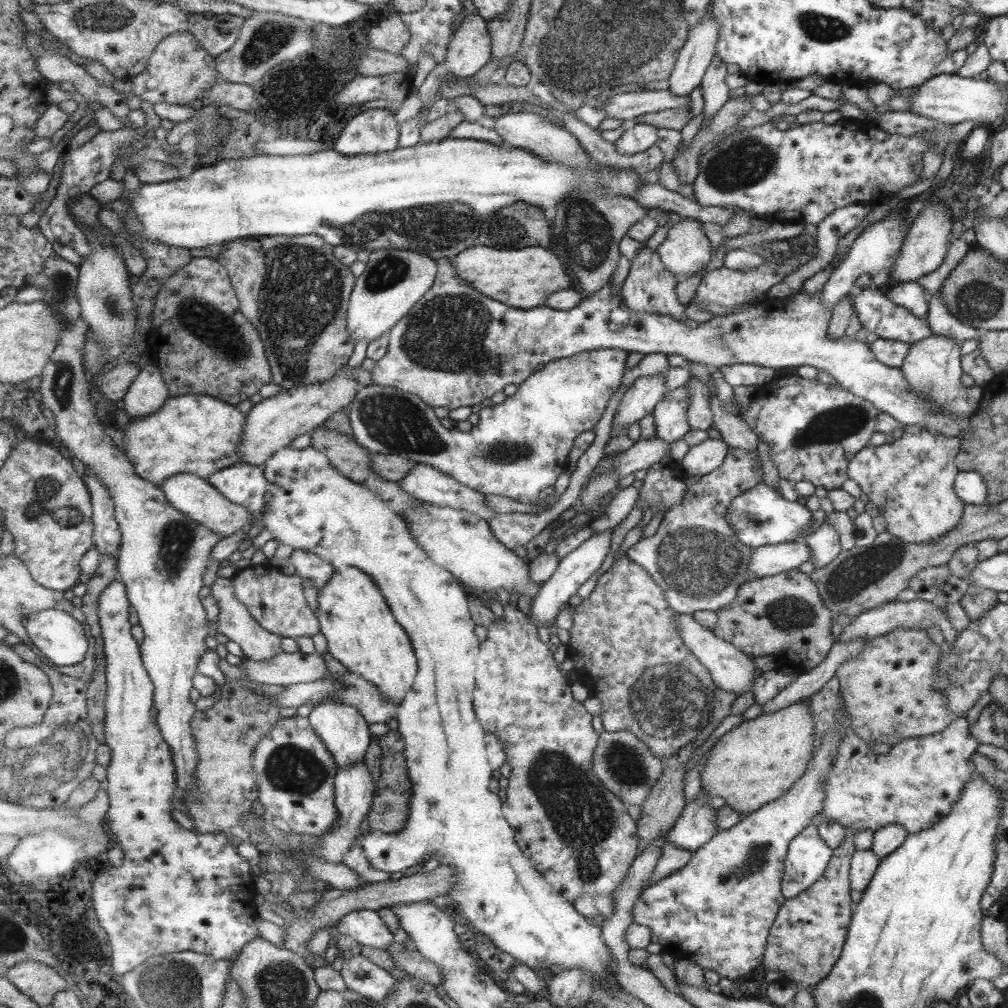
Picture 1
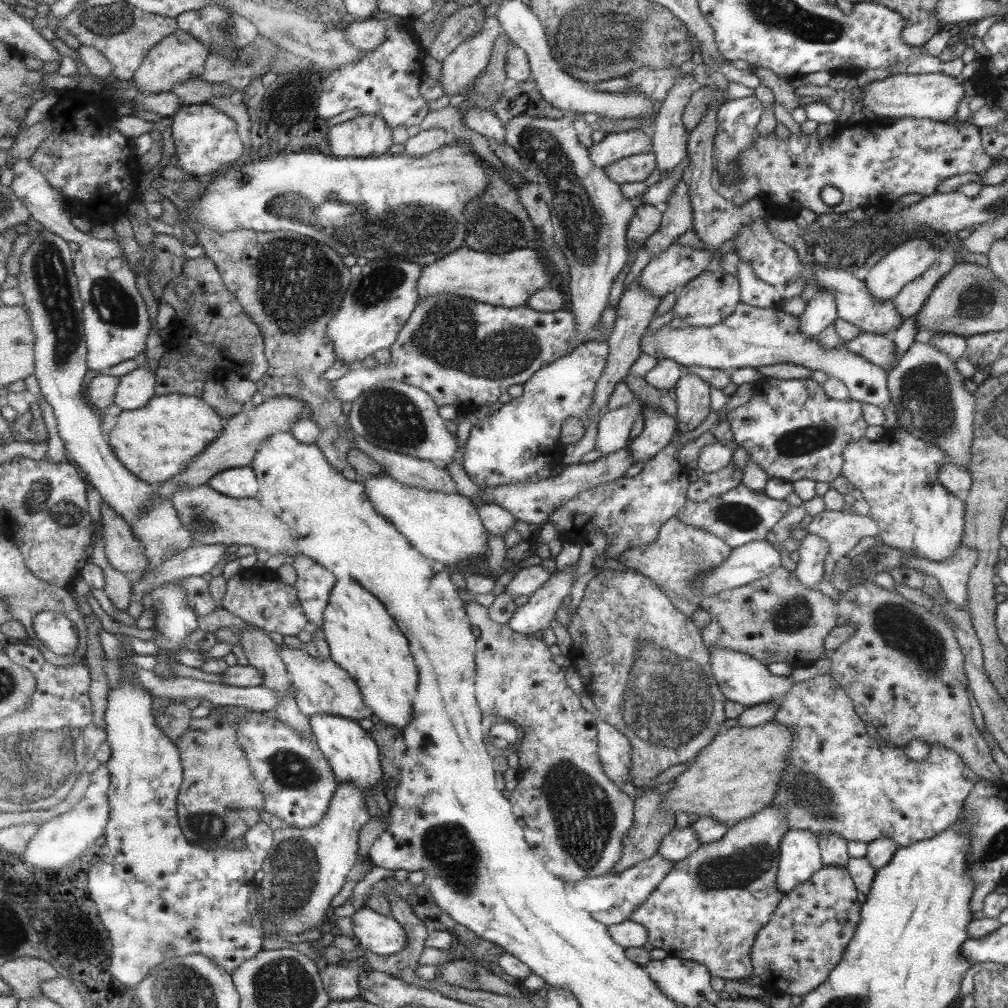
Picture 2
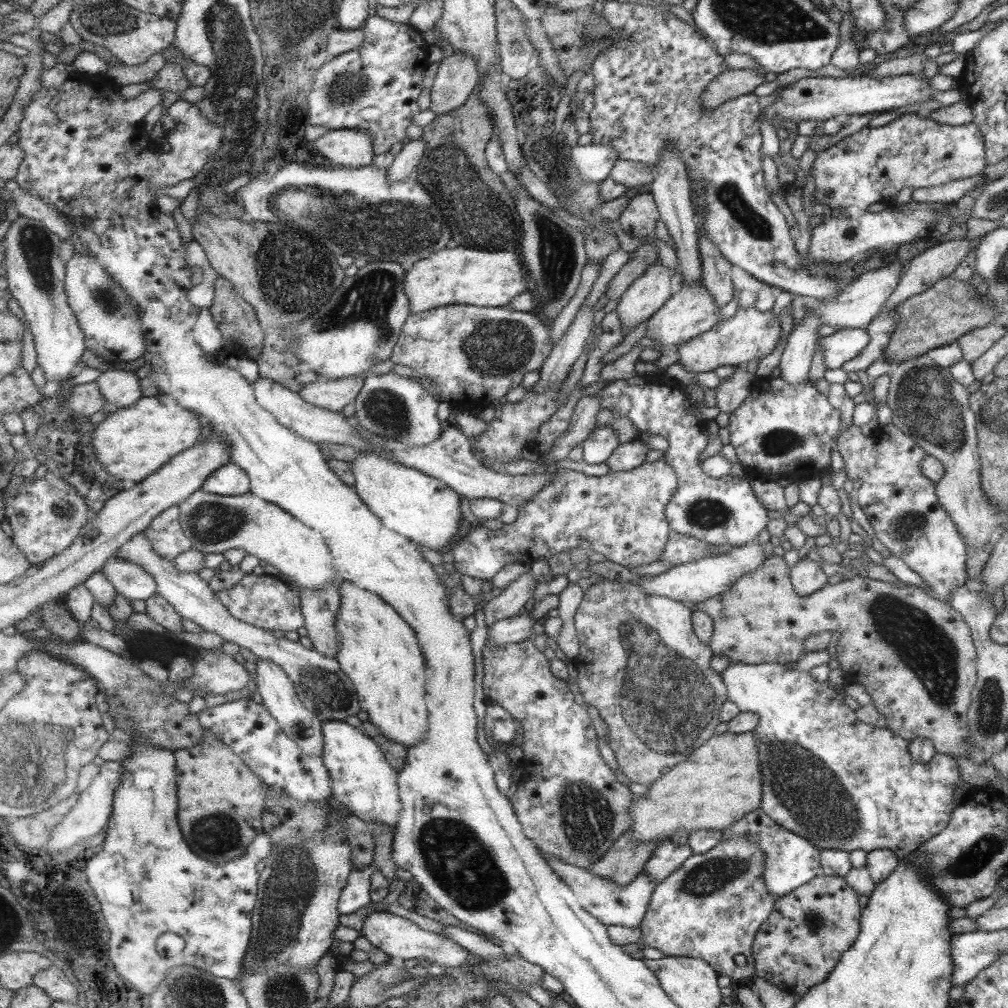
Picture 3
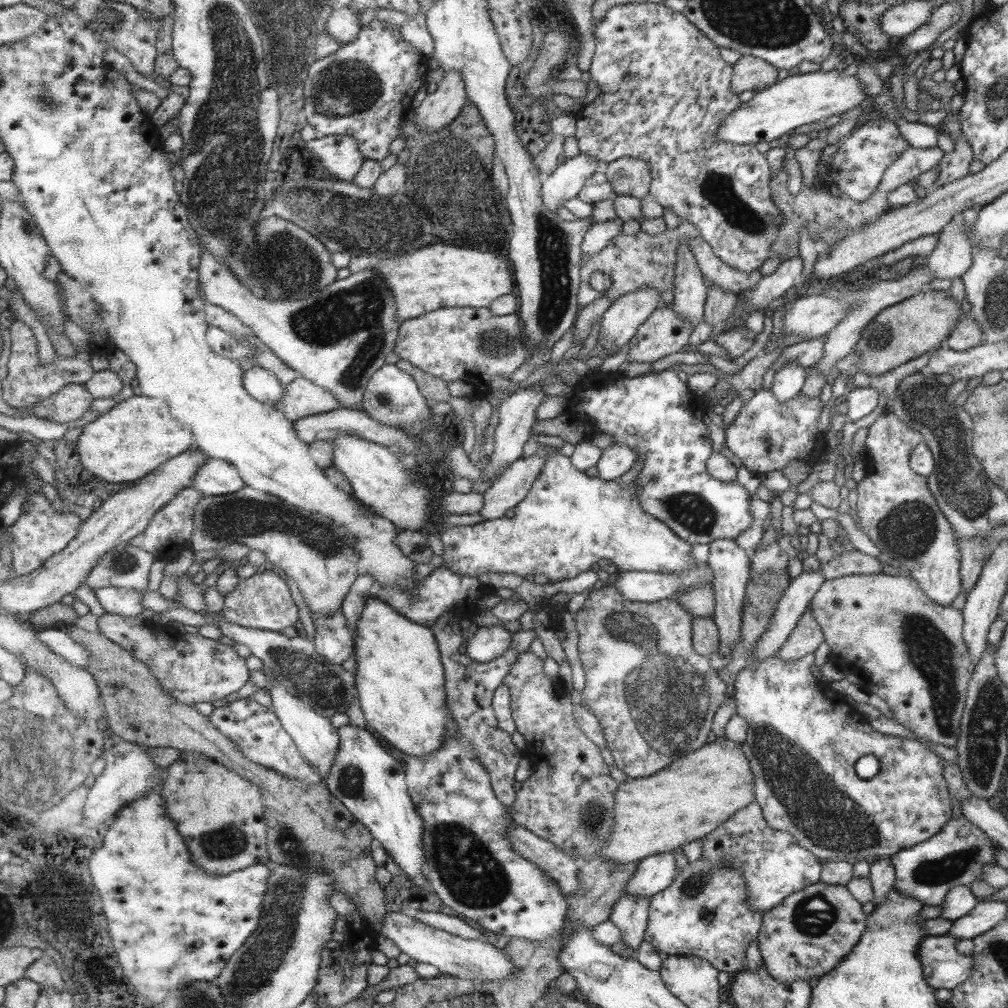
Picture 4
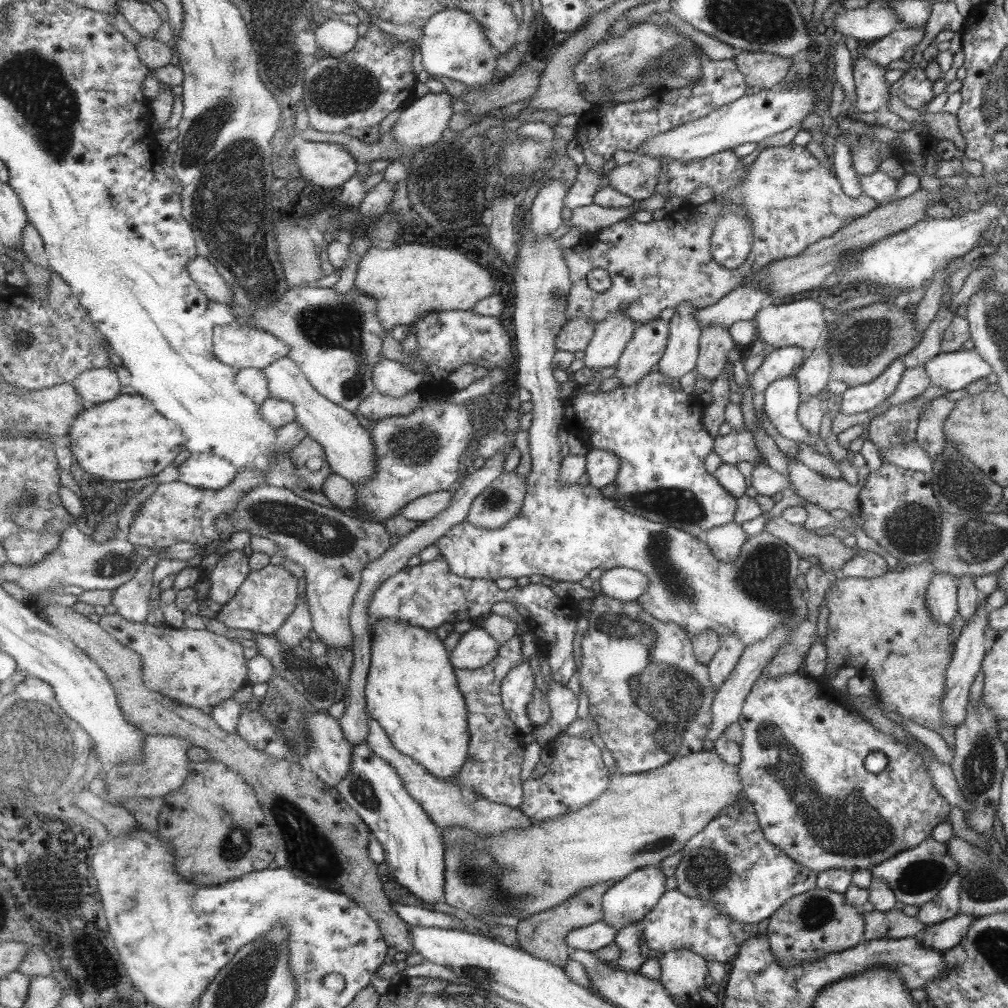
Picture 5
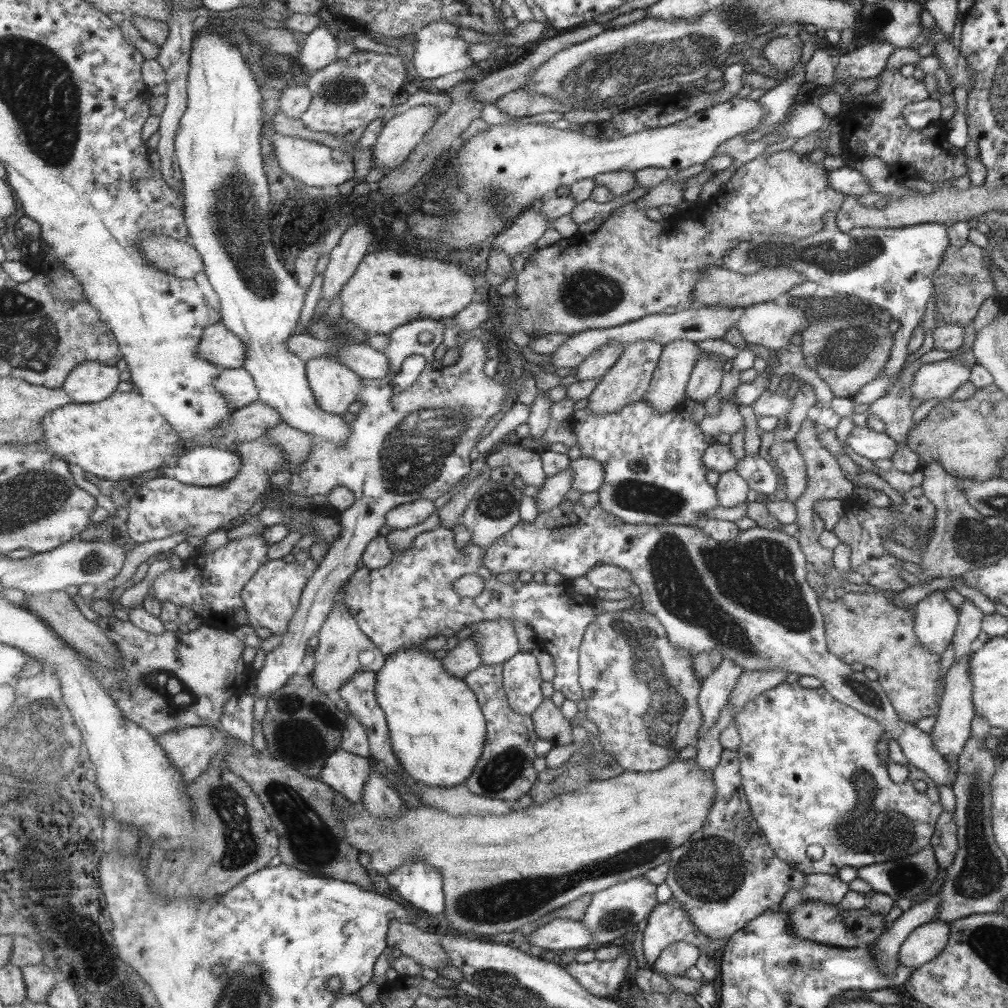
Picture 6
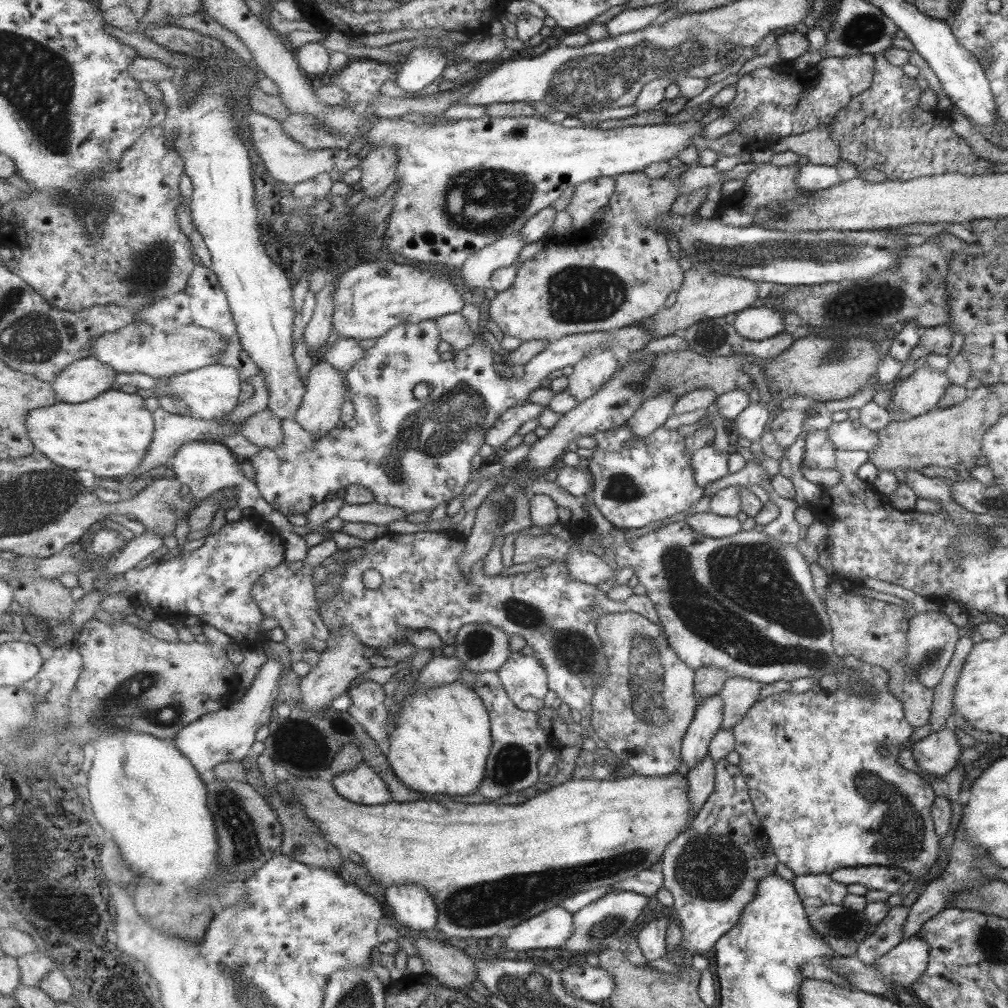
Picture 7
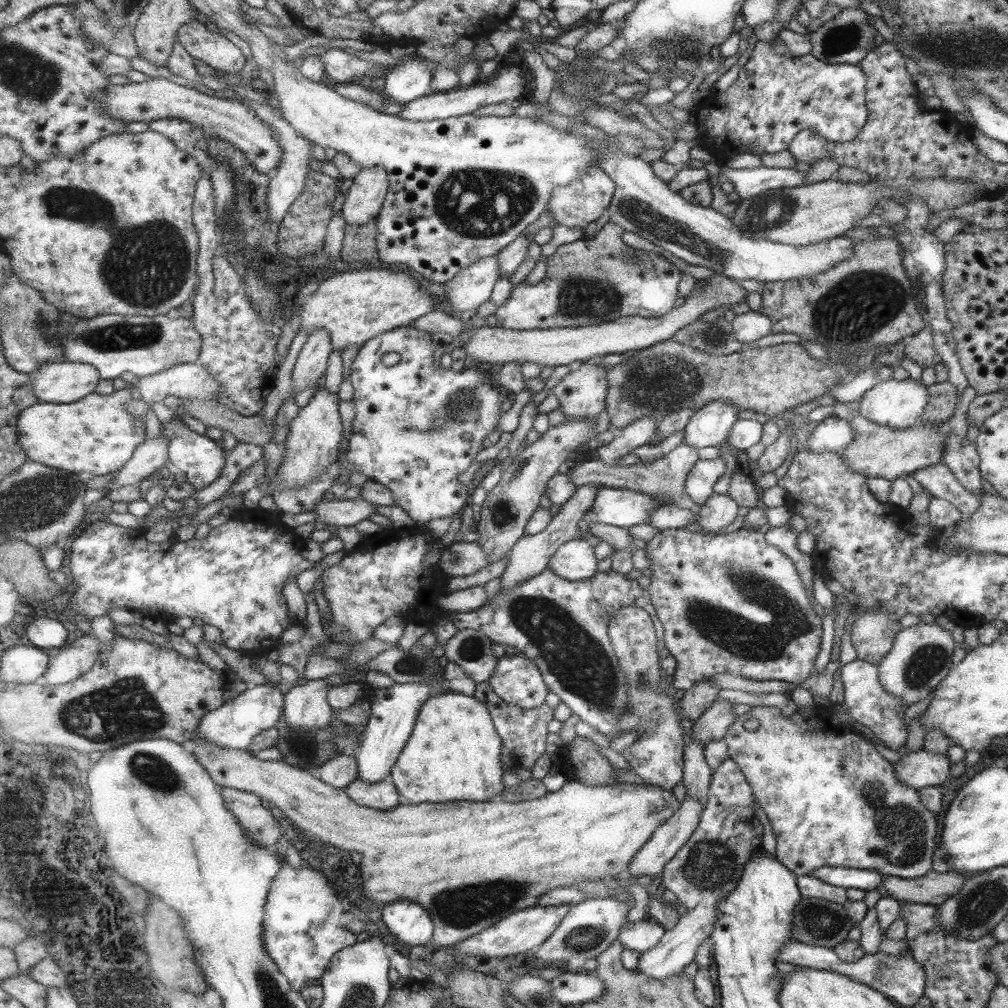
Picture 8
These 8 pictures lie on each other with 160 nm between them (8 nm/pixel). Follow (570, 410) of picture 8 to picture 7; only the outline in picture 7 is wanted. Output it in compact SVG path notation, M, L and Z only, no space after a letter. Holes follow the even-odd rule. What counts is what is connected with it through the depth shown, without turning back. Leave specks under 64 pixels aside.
M609 349L592 351L573 367L566 390L579 404L587 400L617 368L617 359Z

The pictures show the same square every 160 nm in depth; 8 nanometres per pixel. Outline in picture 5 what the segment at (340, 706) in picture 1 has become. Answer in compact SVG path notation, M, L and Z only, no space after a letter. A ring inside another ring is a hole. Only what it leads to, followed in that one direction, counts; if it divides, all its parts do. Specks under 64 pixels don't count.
M363 741L354 746L352 756L352 769L336 790L344 797L365 821L365 824L372 830L374 836L379 840L384 852L385 862L389 866L390 875L397 879L397 882L407 891L415 896L421 897L429 904L437 904L445 898L445 847L442 838L442 828L433 822L429 813L410 795L405 788L404 781L397 769L369 746L368 741Z

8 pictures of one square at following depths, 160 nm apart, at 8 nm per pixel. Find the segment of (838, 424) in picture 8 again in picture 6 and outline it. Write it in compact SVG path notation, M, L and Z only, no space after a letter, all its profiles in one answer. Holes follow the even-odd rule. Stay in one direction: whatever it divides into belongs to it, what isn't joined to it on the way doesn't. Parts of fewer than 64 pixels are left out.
M854 425L847 435L847 444L859 456L871 461L891 459L896 446L895 441L884 432L873 432L863 425Z

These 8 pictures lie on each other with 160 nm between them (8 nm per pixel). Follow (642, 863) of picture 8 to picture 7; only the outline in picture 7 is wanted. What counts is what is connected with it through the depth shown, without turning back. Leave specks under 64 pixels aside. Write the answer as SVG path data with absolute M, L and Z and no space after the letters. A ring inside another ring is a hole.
M705 755L693 768L686 773L688 781L688 799L692 805L692 815L695 816L705 799L711 794L714 786L713 759Z

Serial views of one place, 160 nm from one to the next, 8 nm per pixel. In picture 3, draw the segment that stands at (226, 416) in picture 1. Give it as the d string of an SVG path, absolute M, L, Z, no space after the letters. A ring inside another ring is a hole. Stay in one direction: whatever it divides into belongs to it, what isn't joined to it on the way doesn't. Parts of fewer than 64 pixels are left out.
M167 394L157 398L141 398L135 406L113 409L95 431L97 460L114 476L133 485L146 480L163 468L171 458L195 446L203 434L204 420L200 414L177 404Z

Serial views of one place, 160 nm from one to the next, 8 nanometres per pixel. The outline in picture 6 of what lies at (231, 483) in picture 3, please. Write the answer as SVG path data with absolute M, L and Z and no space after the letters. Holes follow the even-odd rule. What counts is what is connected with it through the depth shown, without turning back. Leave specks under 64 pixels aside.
M201 446L184 449L183 454L172 462L172 475L186 485L216 487L228 483L237 476L243 460L240 454L217 446Z

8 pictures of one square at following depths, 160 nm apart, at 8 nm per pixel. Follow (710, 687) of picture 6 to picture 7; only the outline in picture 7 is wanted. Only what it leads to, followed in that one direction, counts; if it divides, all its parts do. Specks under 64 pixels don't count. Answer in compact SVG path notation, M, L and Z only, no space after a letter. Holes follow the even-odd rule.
M718 694L709 695L696 707L695 718L681 741L681 760L689 769L707 754L712 736L720 729L723 707Z

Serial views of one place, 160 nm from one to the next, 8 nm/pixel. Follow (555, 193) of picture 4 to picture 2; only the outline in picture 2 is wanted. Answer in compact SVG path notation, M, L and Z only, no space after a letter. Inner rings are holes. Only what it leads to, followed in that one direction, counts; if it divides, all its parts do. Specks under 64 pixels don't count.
M639 129L605 134L599 143L589 147L589 156L596 168L604 169L607 164L634 154L643 153L652 146L651 134Z

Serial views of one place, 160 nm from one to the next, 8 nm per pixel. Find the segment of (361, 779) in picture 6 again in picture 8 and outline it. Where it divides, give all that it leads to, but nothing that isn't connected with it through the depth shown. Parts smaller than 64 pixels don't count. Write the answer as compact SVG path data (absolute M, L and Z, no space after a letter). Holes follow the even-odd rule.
M357 777L357 780L351 782L346 789L346 792L357 804L382 811L401 806L399 803L399 790L397 790L394 783L367 784L365 780L361 779L361 777Z

